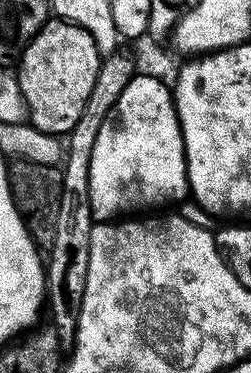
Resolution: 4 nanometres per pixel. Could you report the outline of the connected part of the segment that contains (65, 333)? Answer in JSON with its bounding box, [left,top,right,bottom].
[45,51,137,351]

